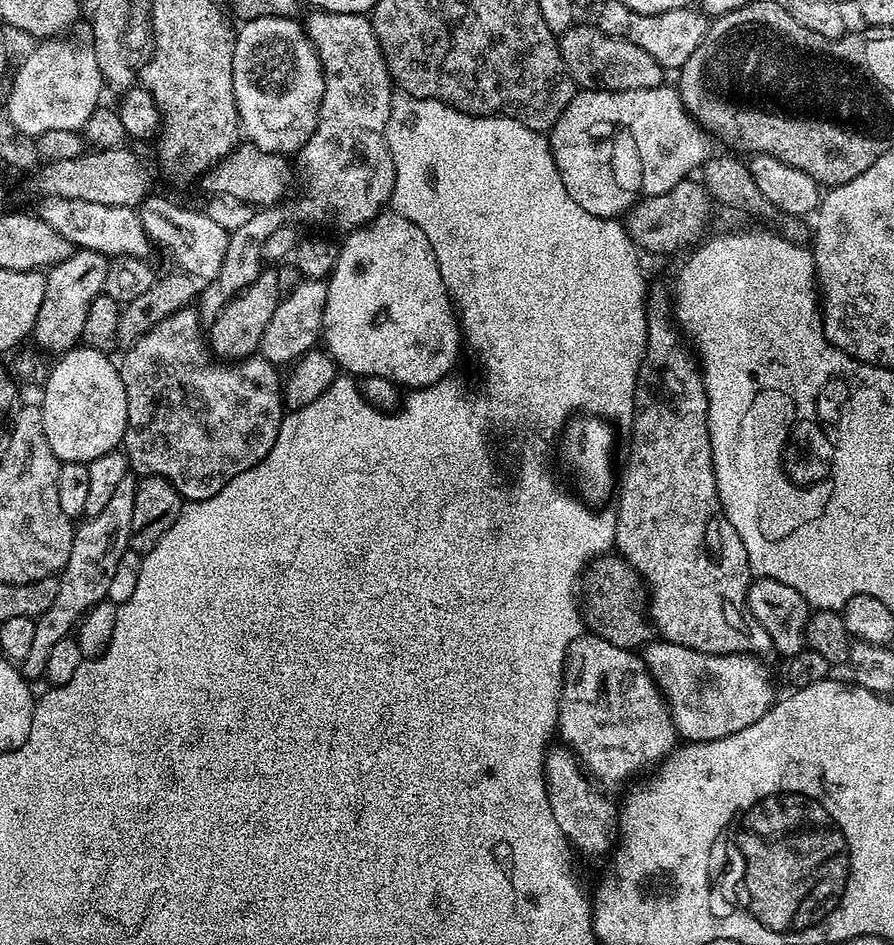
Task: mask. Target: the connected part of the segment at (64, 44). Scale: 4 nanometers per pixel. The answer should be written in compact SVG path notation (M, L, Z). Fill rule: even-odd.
M44 38L40 44L20 64L16 77L12 80L12 89L8 92L9 120L23 136L35 138L46 134L48 130L66 130L79 133L84 124L94 114L96 108L101 107L100 91L105 91L104 76L98 70L96 55L91 43L79 44L76 40L68 38Z

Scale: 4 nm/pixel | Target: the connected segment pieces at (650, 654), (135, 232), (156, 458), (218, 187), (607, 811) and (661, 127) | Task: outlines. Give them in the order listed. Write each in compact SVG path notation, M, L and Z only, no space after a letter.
M656 638L644 645L642 659L668 706L677 737L694 744L726 738L754 726L778 699L765 661L746 652L706 654Z
M53 196L39 201L38 215L46 226L58 230L64 238L77 249L88 248L92 252L100 252L106 257L139 256L147 257L154 244L143 224L136 208L126 206L102 206L102 202L82 202L74 198L54 198Z
M189 306L180 308L173 316L153 326L148 333L127 349L128 353L125 354L124 361L119 361L118 364L122 386L126 390L128 399L128 428L124 432L122 445L122 451L128 457L128 467L137 477L161 476L166 478L185 501L205 500L218 494L218 490L222 490L222 486L229 480L250 470L259 460L266 458L266 454L278 438L280 421L286 412L284 404L276 408L276 398L282 394L282 376L280 372L272 376L273 370L277 369L277 365L274 364L271 368L256 368L256 388L244 388L244 384L240 384L240 380L244 380L244 376L236 376L236 372L214 370L214 378L200 378L200 390L202 390L204 398L196 398L196 400L204 400L204 402L212 404L212 418L178 418L178 416L194 414L194 410L186 412L186 408L178 408L176 412L168 414L170 422L148 422L150 402L152 402L152 394L148 394L148 392L158 384L156 378L148 378L148 370L158 370L156 368L156 366L160 366L158 362L166 362L166 360L178 360L178 358L188 360L188 358L192 358L194 350L201 350L201 355L204 357L213 357L214 354L211 347L202 348L200 317L195 307Z
M249 142L237 144L233 152L222 158L208 169L202 177L204 188L208 192L217 192L220 196L229 196L232 200L241 200L252 206L276 206L294 184L294 168L283 155L268 153Z
M567 746L559 747L549 747L544 758L544 781L548 787L554 822L558 822L558 830L562 830L565 841L575 851L577 848L588 856L607 857L614 848L614 829L618 824L617 809L614 804L612 808L611 802L602 793L596 792L597 785L582 769L575 752Z
M668 87L625 92L580 90L558 118L548 146L570 198L586 214L623 217L638 194L662 194L689 175L688 143L694 122L680 101L679 91Z

